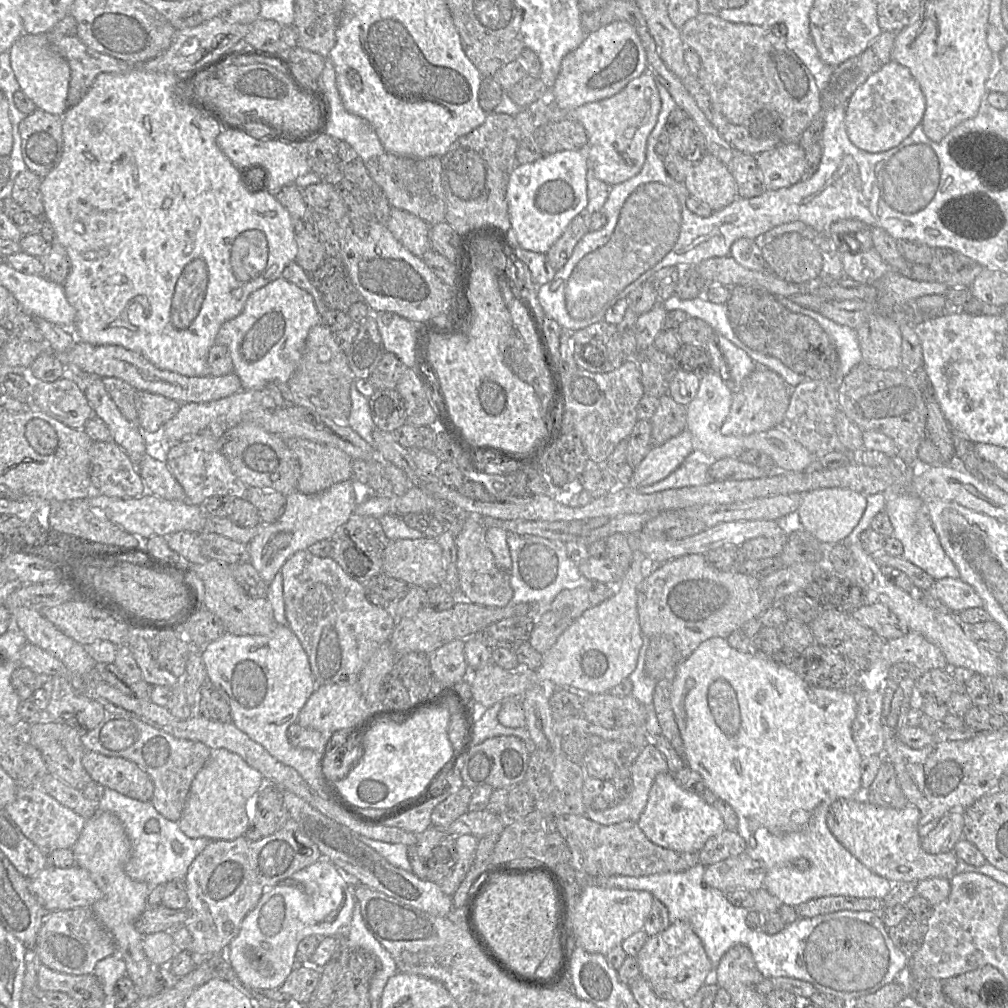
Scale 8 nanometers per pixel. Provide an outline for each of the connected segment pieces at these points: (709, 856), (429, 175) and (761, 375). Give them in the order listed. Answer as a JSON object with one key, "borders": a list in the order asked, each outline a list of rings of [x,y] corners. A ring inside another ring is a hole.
{"borders":[[[[725,829],[710,838],[699,851],[698,857],[705,867],[730,857],[738,856],[746,850],[746,842],[737,830]]],[[[385,151],[366,162],[366,168],[386,195],[391,207],[407,211],[430,226],[445,221],[446,202],[442,187],[441,157],[409,158]]],[[[757,364],[757,368],[743,382],[740,391],[734,393],[732,406],[721,427],[721,433],[726,436],[749,435],[782,427],[791,400],[791,390],[792,387],[778,373]]]]}

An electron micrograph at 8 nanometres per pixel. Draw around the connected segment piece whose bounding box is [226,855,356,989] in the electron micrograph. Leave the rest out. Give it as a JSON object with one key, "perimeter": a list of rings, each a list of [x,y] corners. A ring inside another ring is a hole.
{"perimeter":[[[321,855],[315,863],[267,889],[256,907],[243,919],[238,935],[226,950],[227,959],[240,981],[252,989],[278,989],[293,970],[297,946],[302,939],[311,935],[346,939],[356,903],[355,886],[348,874]]]}

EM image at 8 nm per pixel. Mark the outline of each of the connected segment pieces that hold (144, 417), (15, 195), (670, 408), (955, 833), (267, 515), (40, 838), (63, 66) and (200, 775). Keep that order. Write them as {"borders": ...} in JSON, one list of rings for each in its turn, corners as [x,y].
{"borders":[[[[136,391],[138,426],[143,432],[157,432],[172,419],[181,403],[158,394]]],[[[25,170],[16,177],[11,198],[26,212],[35,217],[44,214],[41,195],[41,179],[37,174]]],[[[667,393],[659,399],[650,423],[652,446],[664,444],[687,429],[687,406],[677,403]]],[[[951,809],[946,813],[934,830],[921,838],[921,848],[928,854],[953,851],[956,843],[963,838],[964,811]]],[[[248,487],[244,498],[257,508],[262,524],[272,523],[284,513],[286,496],[273,489]]],[[[19,787],[12,803],[5,807],[22,833],[46,853],[58,849],[72,849],[80,837],[86,819],[59,803],[41,788]]],[[[24,33],[8,51],[15,77],[37,109],[55,115],[66,112],[70,83],[70,67],[66,59],[51,45],[47,35]]],[[[214,749],[212,750],[212,754],[210,755],[209,759],[203,766],[203,768],[197,773],[195,778],[192,781],[189,794],[187,796],[185,806],[183,809],[182,816],[178,821],[178,825],[181,831],[190,838],[208,838],[210,841],[217,841],[217,840],[234,840],[238,837],[244,836],[251,824],[251,813],[255,813],[256,805],[258,801],[258,794],[262,787],[265,785],[266,780],[262,776],[262,774],[250,767],[239,755],[228,751],[226,749]]]]}

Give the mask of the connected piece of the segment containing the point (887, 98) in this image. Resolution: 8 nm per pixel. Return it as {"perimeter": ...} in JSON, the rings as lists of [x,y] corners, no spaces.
{"perimeter":[[[894,60],[873,73],[846,104],[845,125],[850,141],[870,153],[899,145],[922,122],[926,99],[910,70]]]}

